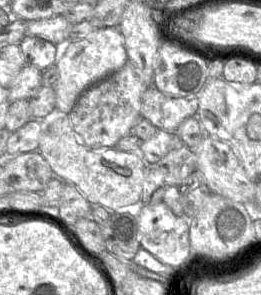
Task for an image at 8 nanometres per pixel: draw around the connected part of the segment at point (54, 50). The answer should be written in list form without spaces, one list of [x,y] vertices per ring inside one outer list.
[[[25,35],[19,45],[26,64],[42,71],[56,63],[63,48],[63,46],[30,35]]]

